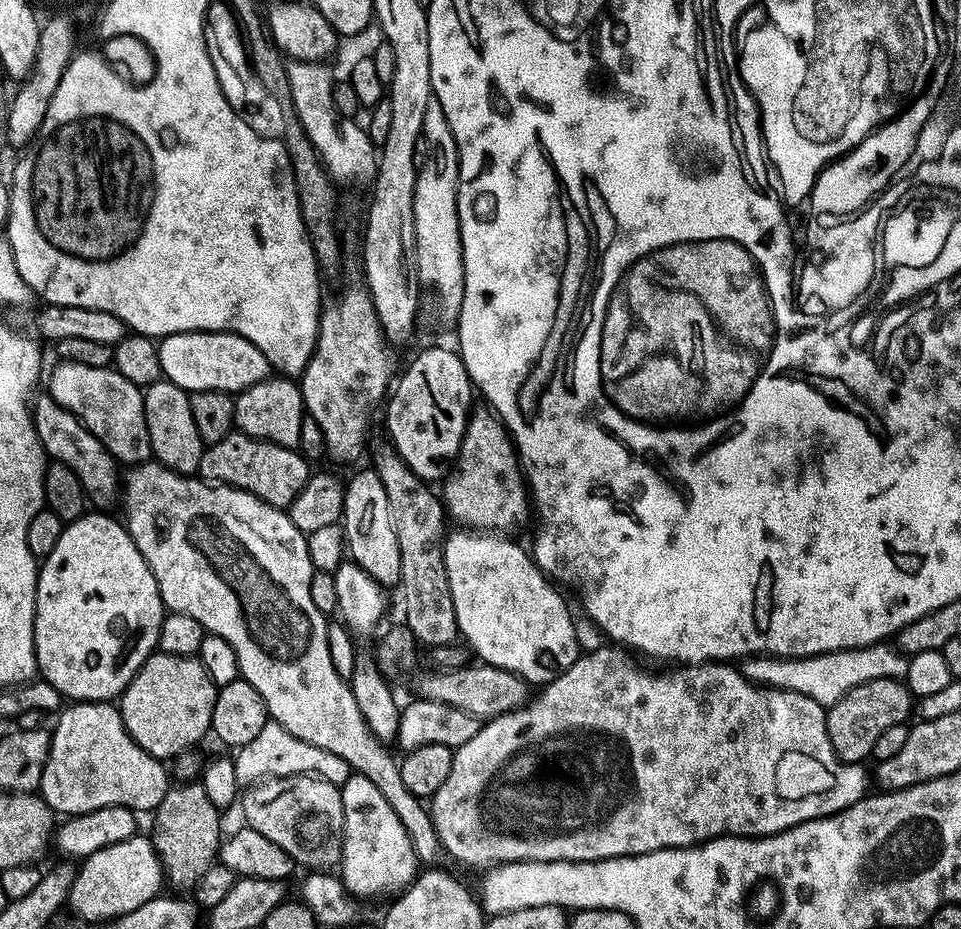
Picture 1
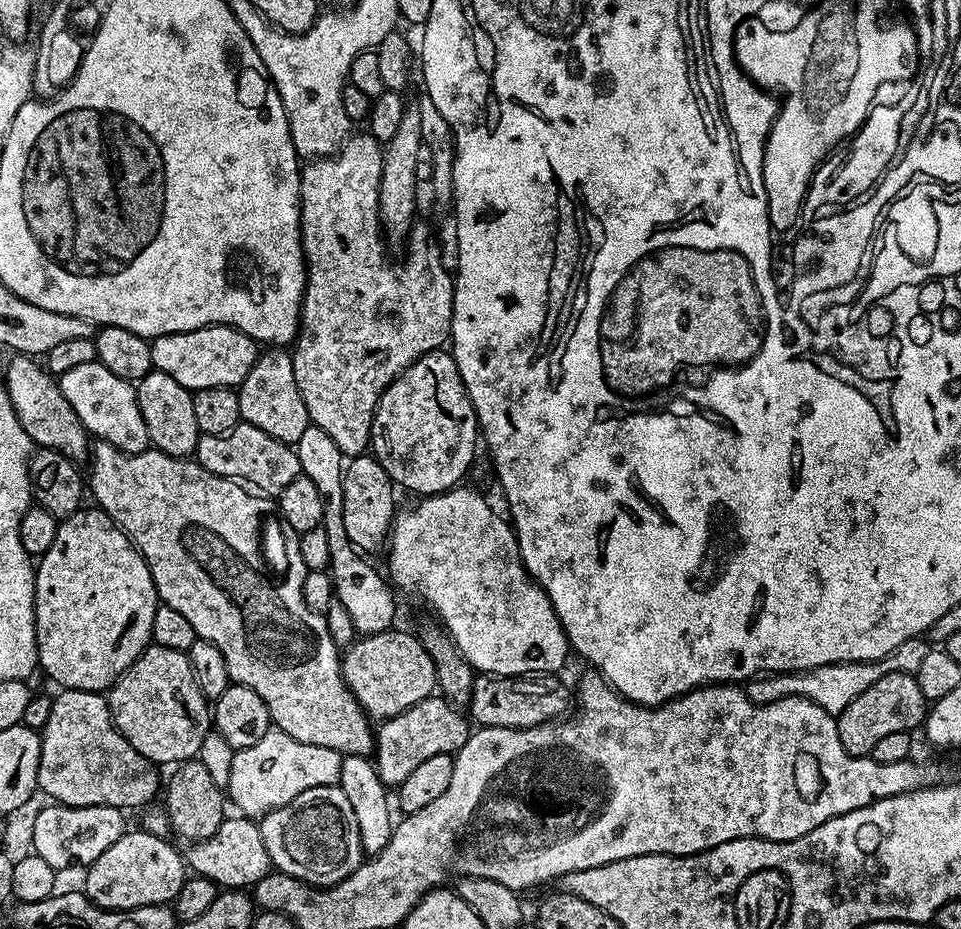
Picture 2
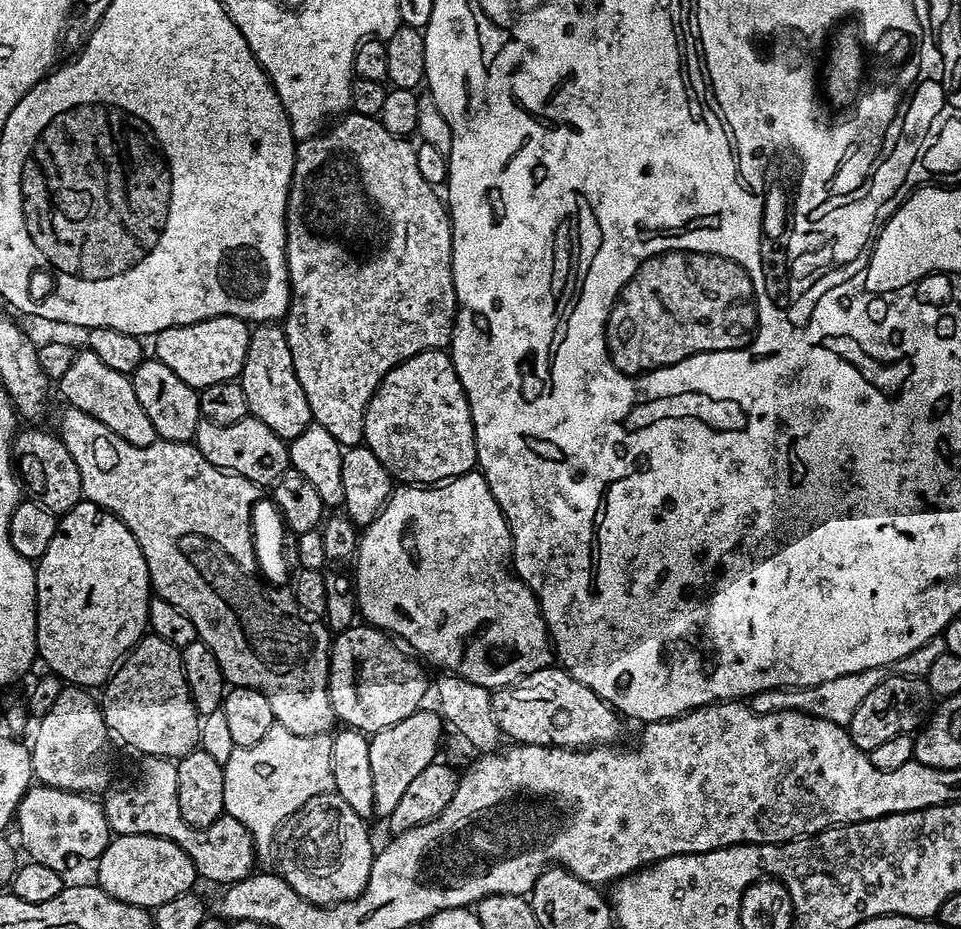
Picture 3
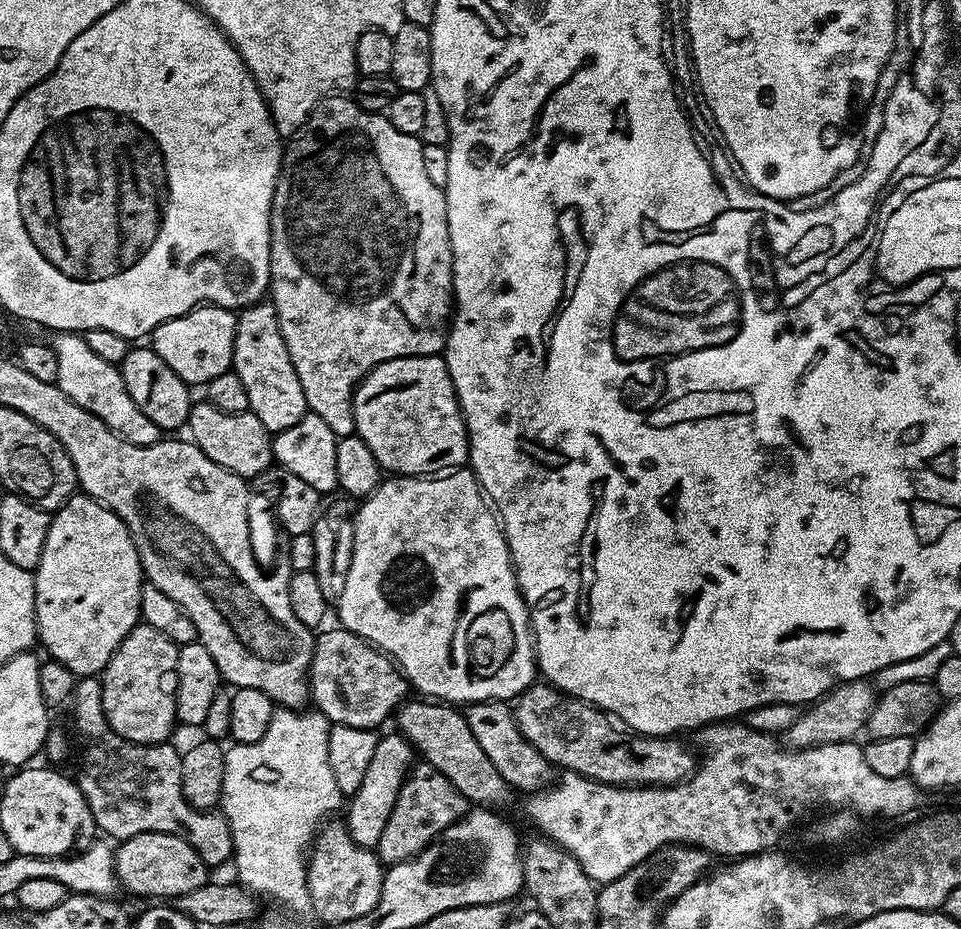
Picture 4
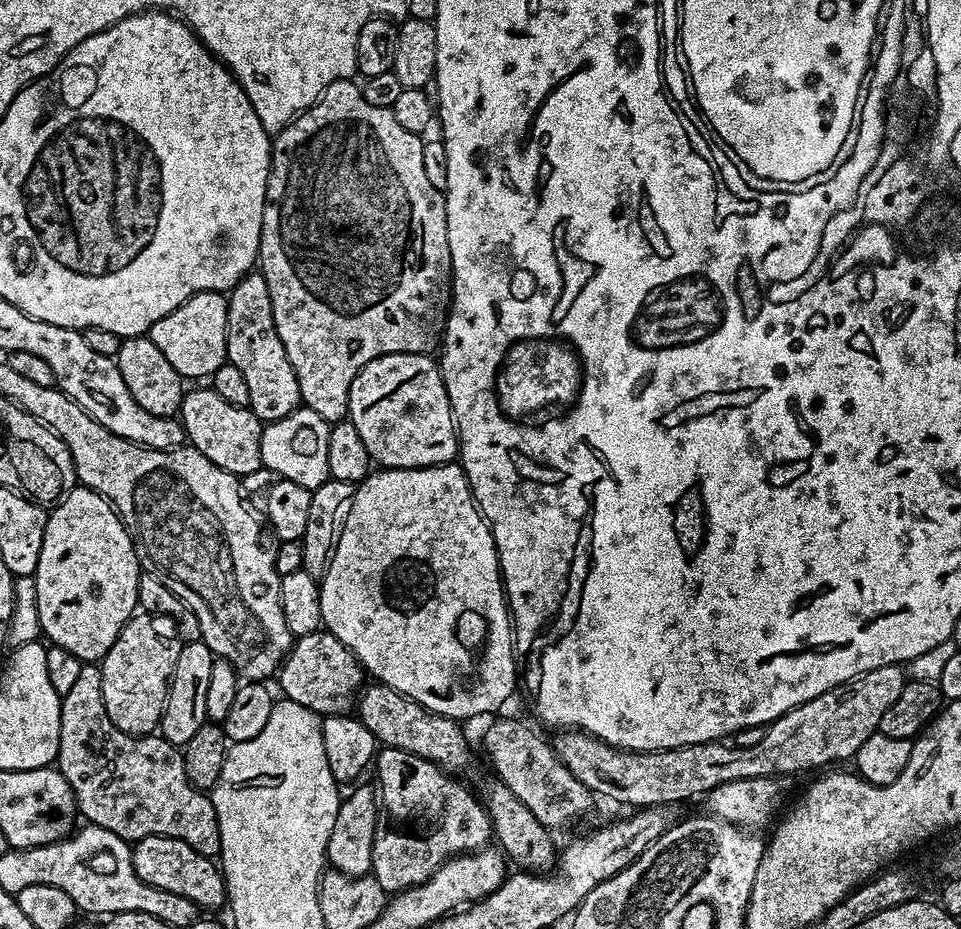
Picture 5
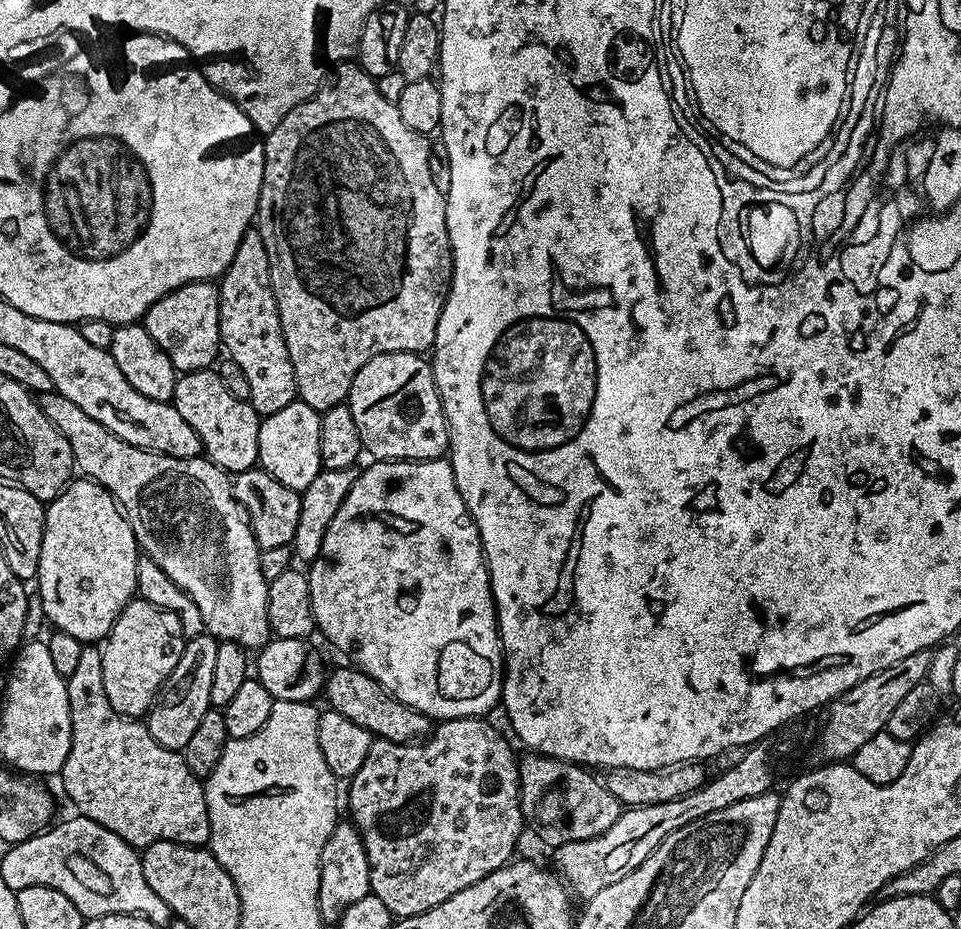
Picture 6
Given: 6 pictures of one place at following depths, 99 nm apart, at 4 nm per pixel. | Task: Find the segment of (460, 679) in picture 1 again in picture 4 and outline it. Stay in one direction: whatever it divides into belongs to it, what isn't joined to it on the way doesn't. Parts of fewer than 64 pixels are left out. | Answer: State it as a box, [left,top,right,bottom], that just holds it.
[514,682,698,786]

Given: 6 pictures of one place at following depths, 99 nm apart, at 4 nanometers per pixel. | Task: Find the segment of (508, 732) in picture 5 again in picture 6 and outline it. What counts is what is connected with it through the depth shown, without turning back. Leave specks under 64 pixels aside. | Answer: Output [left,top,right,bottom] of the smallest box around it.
[519,754,622,846]

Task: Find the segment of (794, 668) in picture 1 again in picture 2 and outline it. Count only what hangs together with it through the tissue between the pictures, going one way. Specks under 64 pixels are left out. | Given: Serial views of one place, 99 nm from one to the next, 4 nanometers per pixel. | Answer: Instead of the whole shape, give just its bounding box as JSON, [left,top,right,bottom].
[743,638,929,717]

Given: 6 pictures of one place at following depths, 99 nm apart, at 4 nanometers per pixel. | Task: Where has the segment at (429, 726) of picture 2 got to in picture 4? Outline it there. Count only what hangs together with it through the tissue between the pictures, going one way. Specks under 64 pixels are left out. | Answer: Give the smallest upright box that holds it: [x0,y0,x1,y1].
[346,735,414,849]

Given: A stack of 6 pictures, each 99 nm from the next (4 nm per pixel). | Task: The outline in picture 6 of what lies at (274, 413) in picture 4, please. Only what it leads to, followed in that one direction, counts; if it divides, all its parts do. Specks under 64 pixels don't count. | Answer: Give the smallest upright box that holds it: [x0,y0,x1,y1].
[219,230,297,418]

